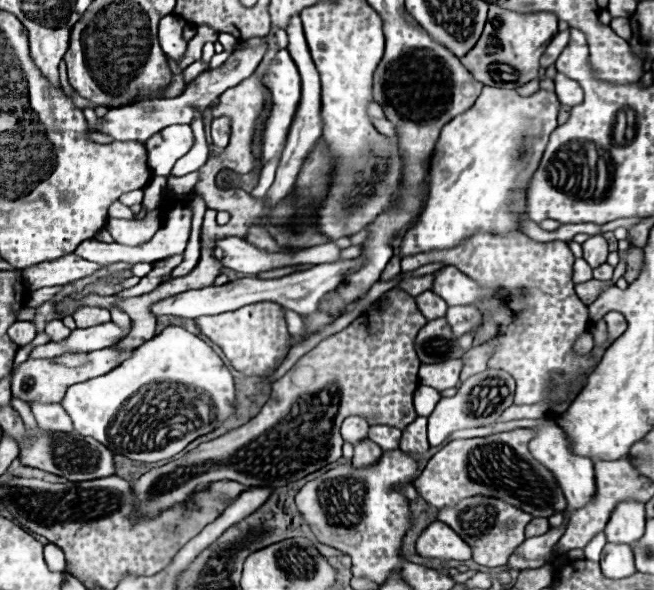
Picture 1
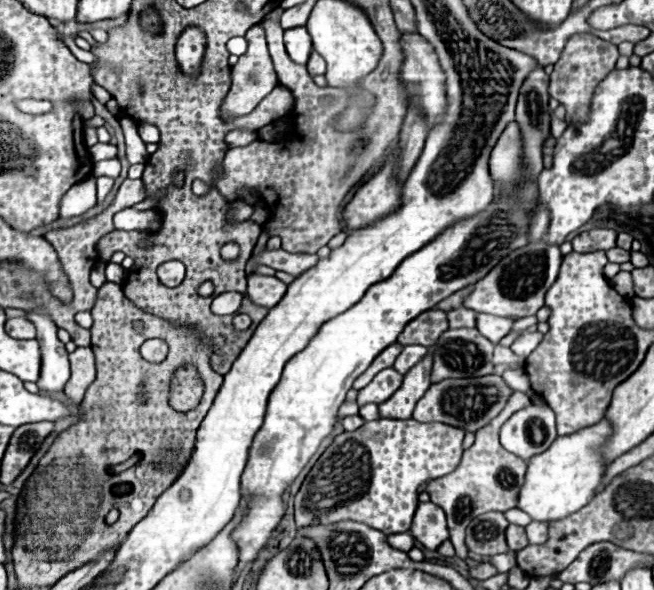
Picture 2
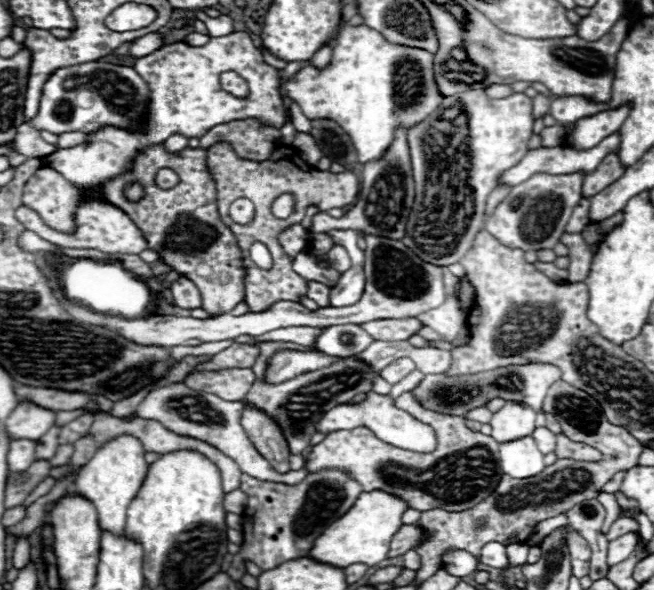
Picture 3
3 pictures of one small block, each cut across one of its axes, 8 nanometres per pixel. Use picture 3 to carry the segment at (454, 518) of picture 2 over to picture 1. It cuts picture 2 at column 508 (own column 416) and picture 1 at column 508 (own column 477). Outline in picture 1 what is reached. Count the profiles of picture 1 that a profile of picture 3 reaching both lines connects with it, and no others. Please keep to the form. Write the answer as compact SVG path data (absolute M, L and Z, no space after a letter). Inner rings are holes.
M516 428L512 432L492 434L486 438L452 440L430 458L422 474L414 480L414 488L430 506L438 510L456 506L462 498L490 496L500 498L536 518L550 518L566 508L566 498L554 476L530 456L528 442L532 438L534 430Z

